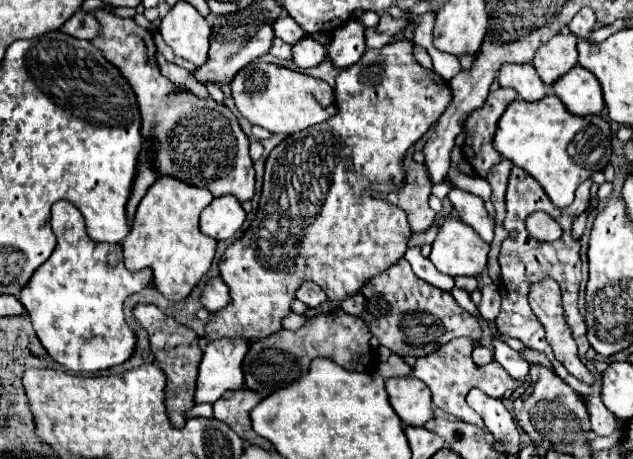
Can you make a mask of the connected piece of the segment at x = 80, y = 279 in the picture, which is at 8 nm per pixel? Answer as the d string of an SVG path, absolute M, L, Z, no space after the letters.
M60 200L52 206L52 230L58 238L52 256L20 292L36 336L58 364L74 372L96 372L124 364L136 348L136 336L124 320L124 300L152 282L152 270L126 270L122 246L94 242L86 234L84 216L72 202Z

